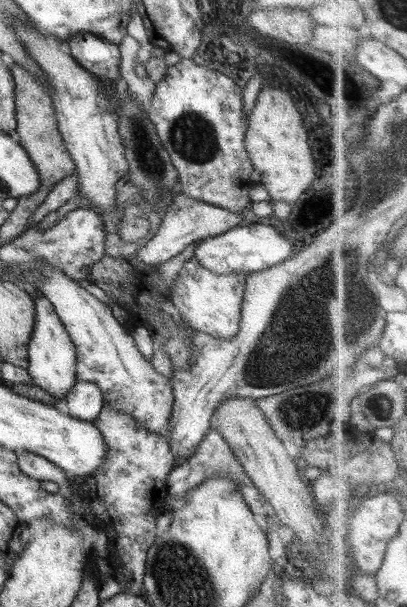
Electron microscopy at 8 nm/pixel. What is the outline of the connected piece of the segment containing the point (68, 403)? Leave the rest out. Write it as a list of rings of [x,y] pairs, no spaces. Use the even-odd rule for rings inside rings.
[[[93,381],[75,382],[65,394],[62,407],[71,417],[93,422],[103,409],[104,397],[100,387]]]

